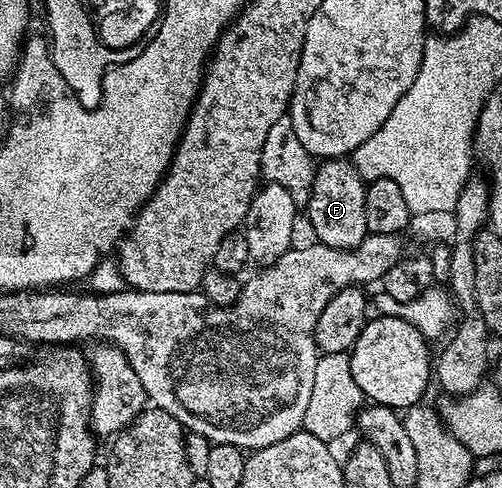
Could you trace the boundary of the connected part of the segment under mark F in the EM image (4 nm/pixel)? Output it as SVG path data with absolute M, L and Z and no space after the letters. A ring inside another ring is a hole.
M349 158L323 159L317 164L310 202L304 207L310 214L310 227L317 242L336 249L352 249L364 241L368 233L364 221L366 184Z

